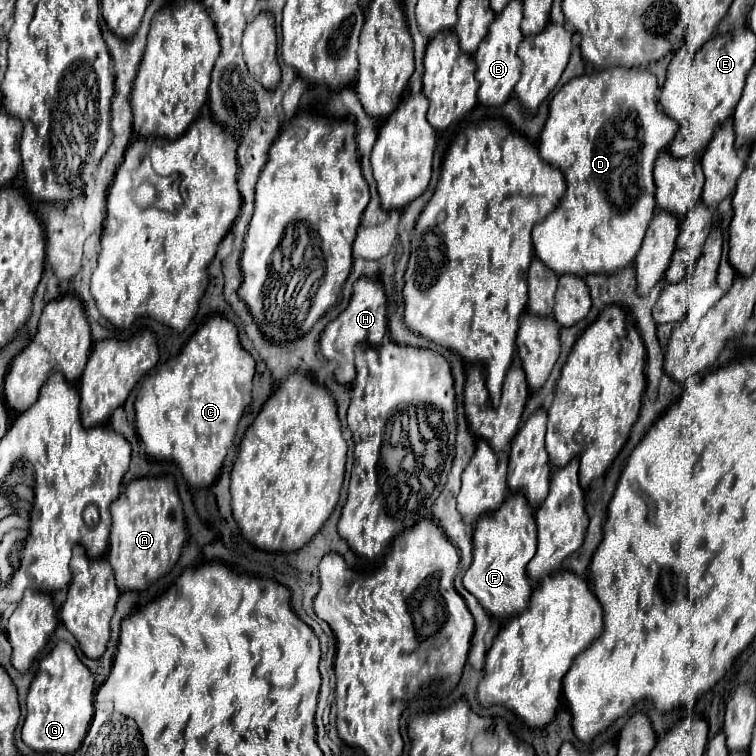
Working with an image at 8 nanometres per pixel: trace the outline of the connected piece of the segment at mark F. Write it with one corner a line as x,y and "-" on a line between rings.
511,494
503,506
497,510
497,514
487,514
487,518
481,518
481,522
475,524
473,532
473,562
469,570
463,576
463,586
479,600
479,604
497,620
513,618
515,614
521,614
527,610
527,598
531,598
531,582
527,578
527,564
535,556
537,550
537,528
533,510
529,508
523,494

